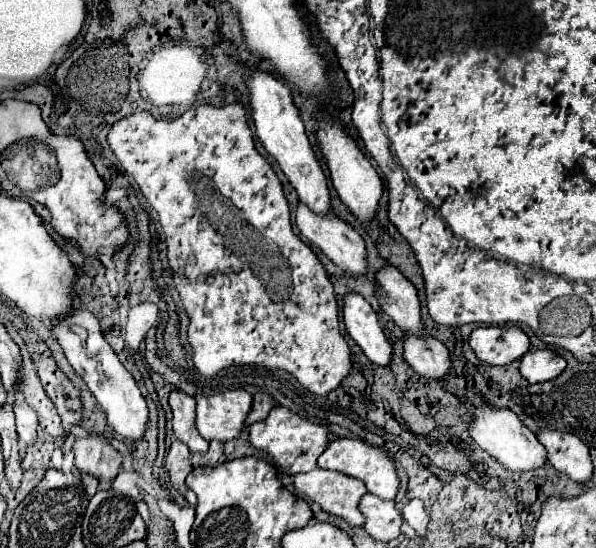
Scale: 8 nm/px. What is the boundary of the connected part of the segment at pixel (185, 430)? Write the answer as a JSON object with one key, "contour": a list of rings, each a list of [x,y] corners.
{"contour":[[[172,391],[168,395],[168,403],[172,407],[174,413],[174,437],[180,439],[182,443],[188,445],[188,449],[192,449],[192,453],[204,453],[208,451],[208,441],[204,437],[200,437],[196,425],[194,425],[194,397],[182,393],[182,391]]]}

